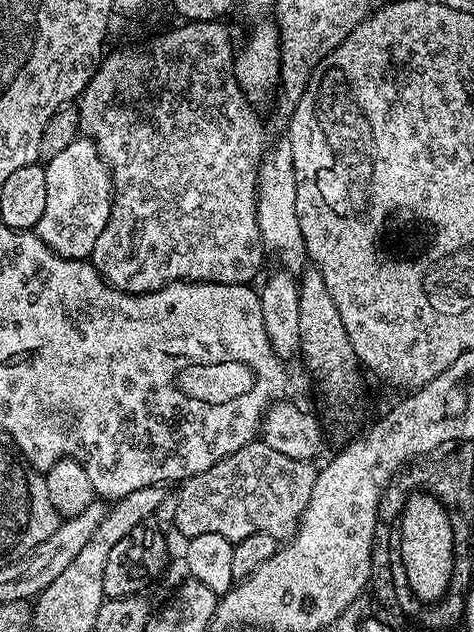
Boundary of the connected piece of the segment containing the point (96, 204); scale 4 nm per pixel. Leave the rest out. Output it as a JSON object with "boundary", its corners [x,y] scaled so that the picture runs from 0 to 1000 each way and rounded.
{"boundary":[[[167,214],[150,225],[137,239],[122,241],[108,255],[95,261],[95,283],[99,285],[99,313],[95,315],[95,340],[86,340],[74,354],[72,367],[124,407],[141,407],[150,413],[171,413],[190,408],[196,384],[222,366],[222,353],[230,353],[234,332],[234,269],[217,256],[217,248],[205,233],[181,217]]]}

